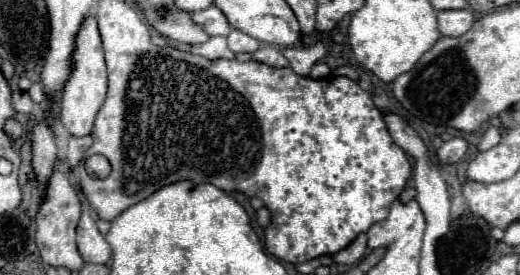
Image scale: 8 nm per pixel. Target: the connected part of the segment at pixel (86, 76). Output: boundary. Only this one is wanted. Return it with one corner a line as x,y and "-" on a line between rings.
86,18
78,38
76,38
76,50
74,50
74,70
70,80
64,86
64,94
60,100
60,120
68,134
72,136
88,136
94,126
94,118
106,98
106,64
104,64
104,52
102,42
96,26
96,18

